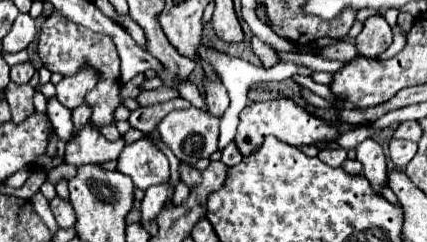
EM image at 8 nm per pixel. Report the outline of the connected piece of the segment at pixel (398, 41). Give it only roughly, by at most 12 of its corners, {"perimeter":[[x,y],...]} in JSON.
{"perimeter":[[399,25],[393,27],[393,43],[381,59],[389,59],[405,45],[405,33]]}

